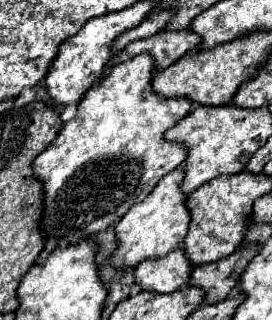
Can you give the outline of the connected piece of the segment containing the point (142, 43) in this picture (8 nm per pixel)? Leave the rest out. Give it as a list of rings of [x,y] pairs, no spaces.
[[[162,30],[150,38],[142,38],[142,40],[134,40],[132,44],[126,46],[126,52],[130,56],[138,56],[142,52],[148,52],[154,56],[156,66],[160,70],[168,68],[170,64],[174,64],[178,58],[182,58],[188,50],[196,48],[202,40],[198,40],[198,36],[190,30]]]

